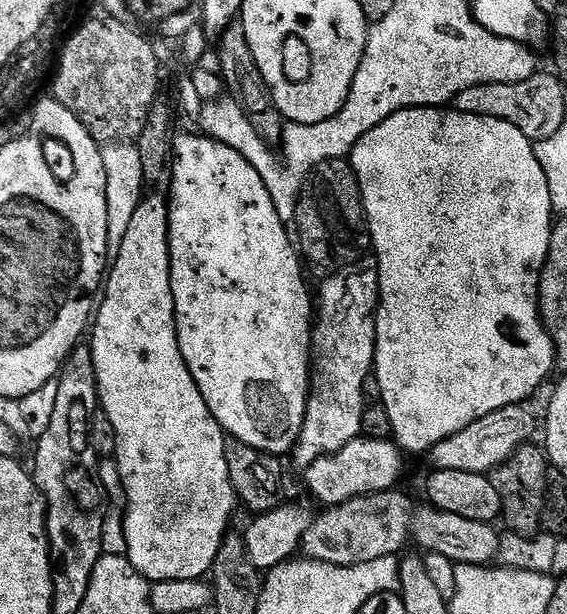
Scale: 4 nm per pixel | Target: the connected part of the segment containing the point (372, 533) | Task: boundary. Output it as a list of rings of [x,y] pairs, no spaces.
[[[400,492],[372,493],[369,497],[325,508],[324,514],[321,517],[319,514],[306,531],[303,556],[331,565],[370,563],[370,559],[403,554],[409,537],[414,544],[421,545],[421,550],[446,555],[446,559],[456,562],[457,566],[487,566],[496,561],[500,533],[495,524],[462,518],[428,503],[412,505],[411,499]]]

